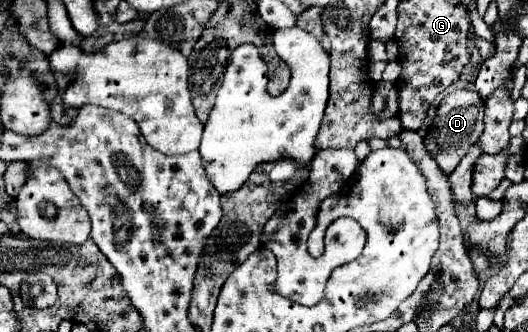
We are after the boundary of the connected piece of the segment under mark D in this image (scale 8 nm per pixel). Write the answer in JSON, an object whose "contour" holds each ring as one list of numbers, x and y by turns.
{"contour":[[455,90,441,100,423,144,445,176,455,170,459,160,469,152,469,146,479,140,479,134,483,132,483,110,485,106,479,94,473,90]]}

